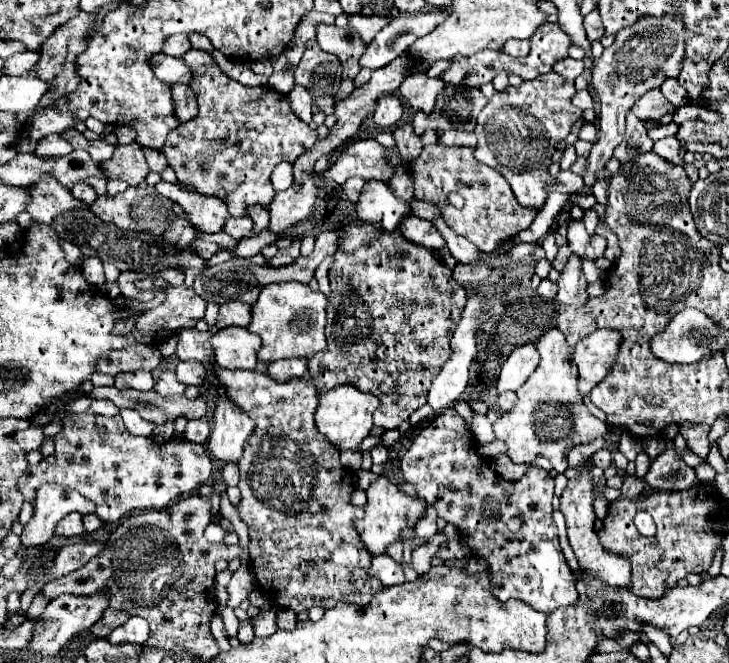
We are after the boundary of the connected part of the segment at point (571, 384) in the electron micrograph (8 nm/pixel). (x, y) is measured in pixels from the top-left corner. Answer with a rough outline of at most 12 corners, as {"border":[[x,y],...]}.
{"border":[[563,334],[537,342],[539,368],[493,422],[515,464],[547,446],[607,434],[577,390]]}

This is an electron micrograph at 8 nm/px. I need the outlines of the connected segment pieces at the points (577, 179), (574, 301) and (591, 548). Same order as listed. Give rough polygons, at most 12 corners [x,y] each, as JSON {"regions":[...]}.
{"regions":[[[571,170],[559,172],[557,184],[547,192],[581,192],[585,182]],[[569,256],[557,280],[557,300],[581,306],[587,280],[581,260]],[[589,472],[561,494],[567,538],[579,566],[615,590],[631,562],[599,544]]]}

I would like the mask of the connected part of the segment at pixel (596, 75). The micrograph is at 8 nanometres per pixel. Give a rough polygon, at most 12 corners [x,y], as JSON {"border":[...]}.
{"border":[[679,16],[623,28],[593,66],[597,174],[625,134],[627,110],[685,54]]}

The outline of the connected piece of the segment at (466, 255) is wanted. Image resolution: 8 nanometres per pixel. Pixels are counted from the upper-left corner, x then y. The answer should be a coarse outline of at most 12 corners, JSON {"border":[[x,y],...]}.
{"border":[[435,218],[441,236],[445,238],[453,258],[467,264],[477,262],[483,252],[473,248],[463,236],[447,228]]}

